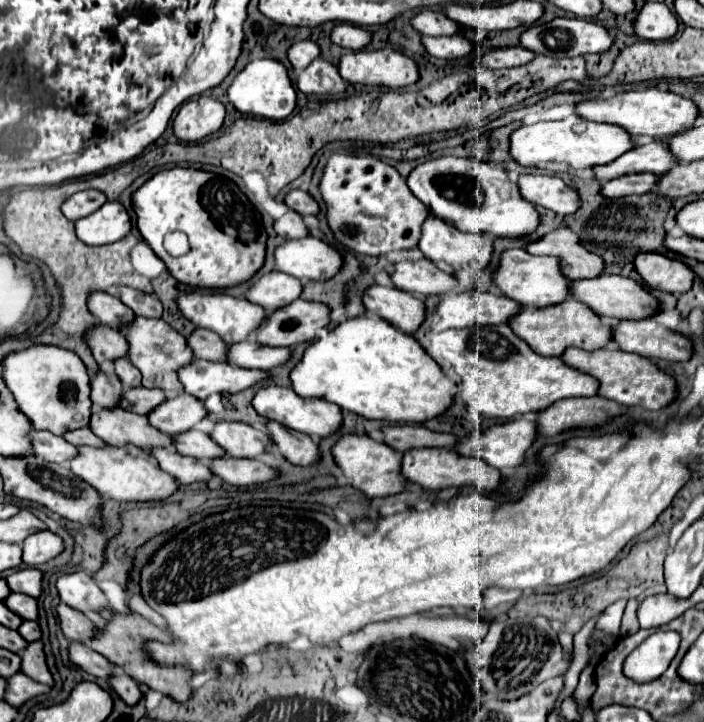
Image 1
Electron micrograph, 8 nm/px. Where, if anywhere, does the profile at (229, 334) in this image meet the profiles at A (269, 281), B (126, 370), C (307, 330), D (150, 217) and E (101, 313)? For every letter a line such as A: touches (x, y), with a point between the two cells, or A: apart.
A: touches (256, 304)
B: apart
C: touches (260, 326)
D: touches (203, 289)
E: apart

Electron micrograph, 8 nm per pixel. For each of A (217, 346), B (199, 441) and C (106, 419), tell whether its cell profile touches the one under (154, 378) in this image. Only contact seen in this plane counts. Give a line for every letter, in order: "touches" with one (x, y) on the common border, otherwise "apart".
A: touches (190, 347)
B: apart
C: apart

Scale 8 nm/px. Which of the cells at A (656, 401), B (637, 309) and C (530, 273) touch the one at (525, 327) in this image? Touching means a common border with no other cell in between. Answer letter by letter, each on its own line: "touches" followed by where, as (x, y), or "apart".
A: touches (584, 350)
B: touches (588, 306)
C: touches (546, 306)

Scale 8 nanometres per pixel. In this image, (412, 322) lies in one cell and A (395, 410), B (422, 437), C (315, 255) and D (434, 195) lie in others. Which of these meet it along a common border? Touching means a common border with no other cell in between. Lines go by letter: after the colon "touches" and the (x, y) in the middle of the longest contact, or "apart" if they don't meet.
A: touches (397, 327)
B: apart
C: apart
D: apart

